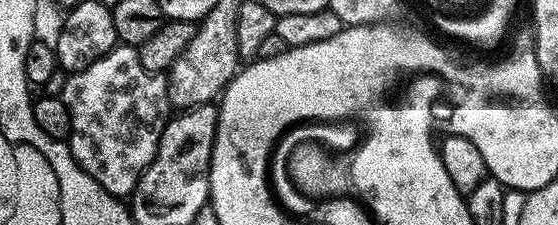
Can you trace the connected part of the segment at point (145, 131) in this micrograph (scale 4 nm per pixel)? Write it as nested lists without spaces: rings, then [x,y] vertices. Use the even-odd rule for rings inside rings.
[[[120,43],[109,54],[97,58],[97,62],[93,62],[93,66],[85,66],[85,70],[70,73],[63,87],[61,99],[69,110],[71,128],[77,128],[77,130],[81,130],[81,134],[87,134],[85,136],[87,140],[81,140],[77,136],[69,137],[73,158],[77,158],[77,162],[85,170],[85,174],[93,174],[93,178],[97,178],[97,183],[105,186],[105,190],[109,190],[109,194],[125,198],[125,190],[129,190],[129,186],[123,186],[123,172],[119,172],[119,174],[103,172],[101,170],[103,168],[103,154],[99,156],[95,146],[93,146],[95,142],[103,140],[103,130],[101,130],[103,124],[97,124],[97,118],[93,124],[93,114],[103,112],[103,96],[107,94],[105,80],[139,80],[139,169],[142,170],[142,172],[137,172],[139,180],[143,177],[143,171],[153,162],[159,149],[161,134],[165,130],[167,121],[173,115],[171,96],[167,93],[169,80],[166,75],[158,72],[147,72],[139,57],[138,47]],[[93,108],[95,108],[95,112],[93,112]],[[93,128],[95,128],[95,134],[93,134]]]

